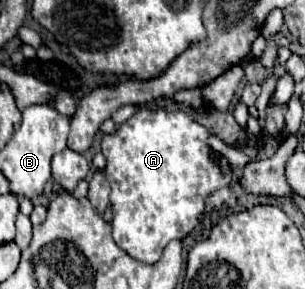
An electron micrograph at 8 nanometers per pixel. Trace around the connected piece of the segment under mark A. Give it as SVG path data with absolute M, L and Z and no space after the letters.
M141 104L127 122L115 128L115 134L105 134L101 138L101 152L107 158L105 174L111 184L109 204L113 210L113 240L131 258L143 264L159 262L171 240L183 240L199 226L209 194L233 184L235 176L231 166L221 166L219 154L209 144L211 136L215 136L213 128L199 124L181 110L149 108L147 104Z

